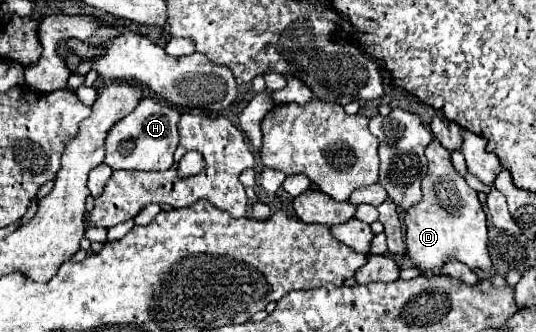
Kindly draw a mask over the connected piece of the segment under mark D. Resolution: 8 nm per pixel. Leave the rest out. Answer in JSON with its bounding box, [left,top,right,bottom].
[405,138,491,274]

